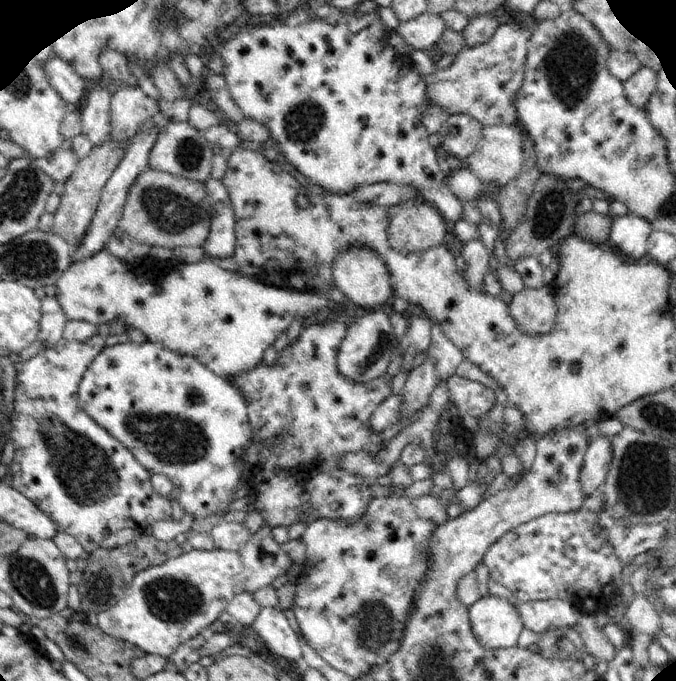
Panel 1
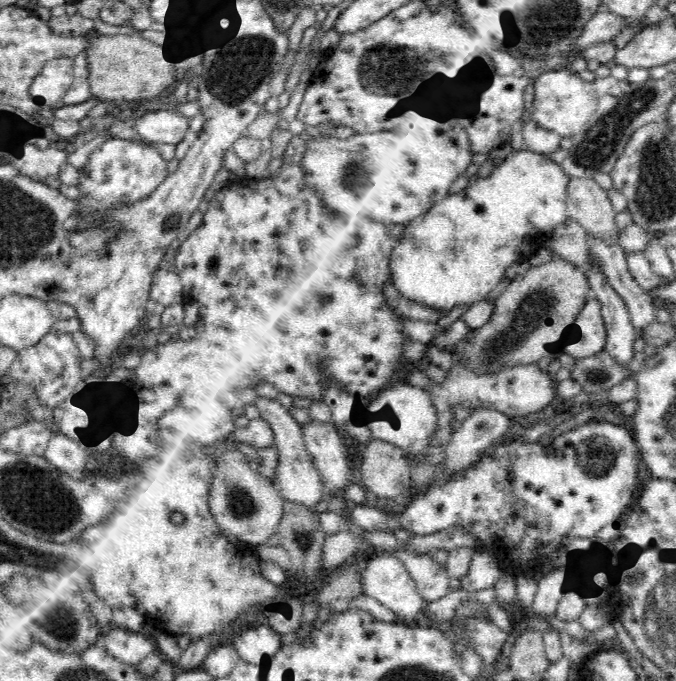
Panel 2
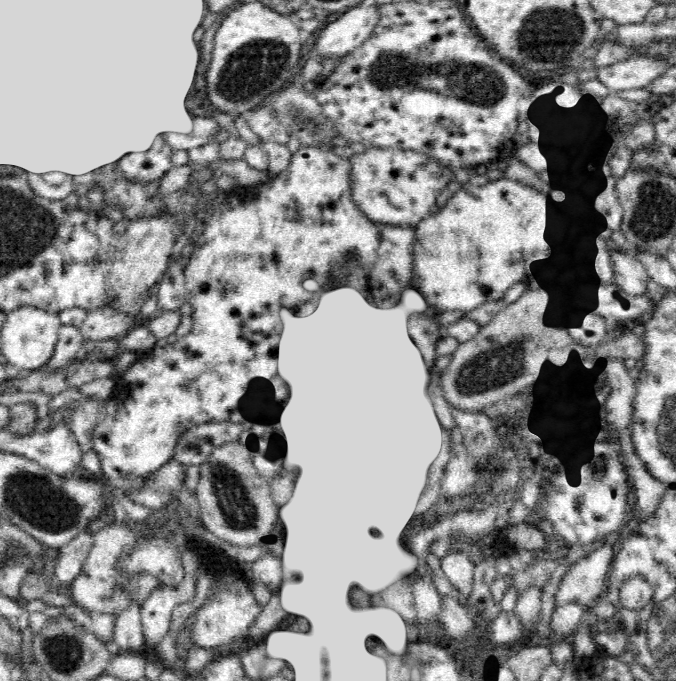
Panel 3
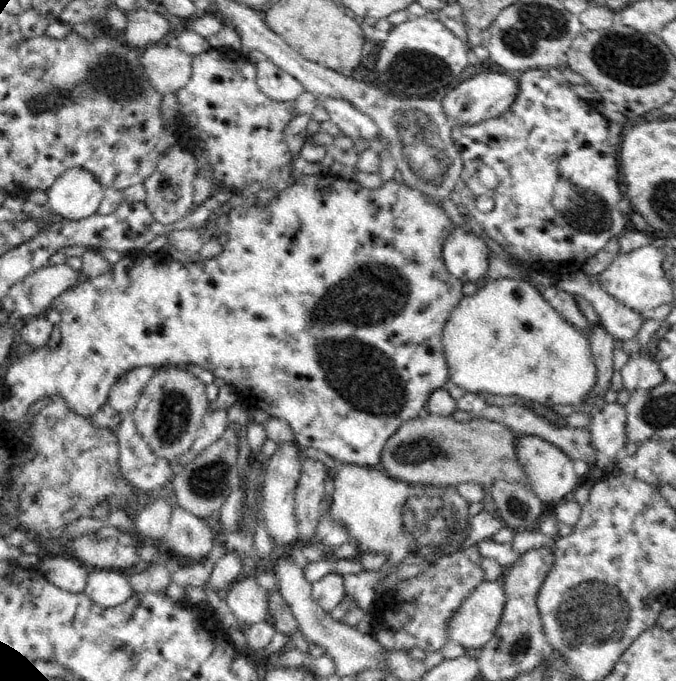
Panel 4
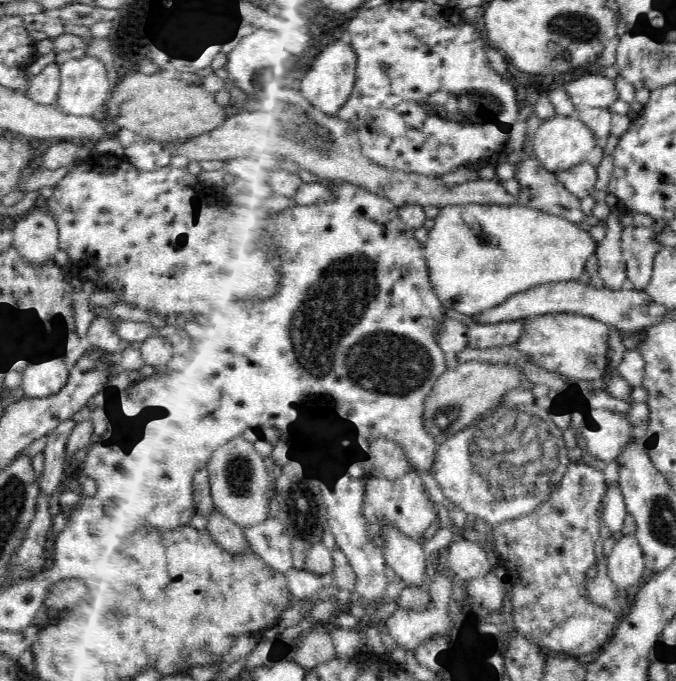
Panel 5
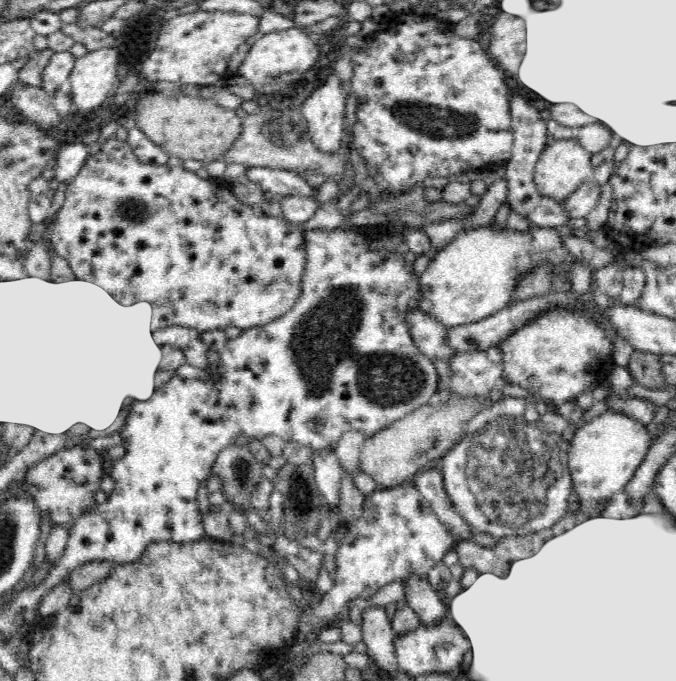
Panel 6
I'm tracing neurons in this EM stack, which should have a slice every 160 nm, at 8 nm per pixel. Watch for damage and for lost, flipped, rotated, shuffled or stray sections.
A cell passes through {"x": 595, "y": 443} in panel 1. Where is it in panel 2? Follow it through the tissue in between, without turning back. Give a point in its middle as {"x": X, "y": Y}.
{"x": 70, "y": 457}

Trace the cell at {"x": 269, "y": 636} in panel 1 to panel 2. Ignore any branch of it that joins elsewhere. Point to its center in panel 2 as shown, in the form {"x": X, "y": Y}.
{"x": 166, "y": 127}

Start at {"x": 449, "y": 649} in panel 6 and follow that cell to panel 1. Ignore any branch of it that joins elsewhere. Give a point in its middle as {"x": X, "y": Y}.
{"x": 498, "y": 157}

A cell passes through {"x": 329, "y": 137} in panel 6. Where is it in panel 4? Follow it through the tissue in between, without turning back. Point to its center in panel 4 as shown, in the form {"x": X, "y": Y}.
{"x": 487, "y": 95}

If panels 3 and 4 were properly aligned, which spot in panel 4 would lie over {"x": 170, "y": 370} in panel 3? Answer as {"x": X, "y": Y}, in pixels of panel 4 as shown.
{"x": 180, "y": 277}

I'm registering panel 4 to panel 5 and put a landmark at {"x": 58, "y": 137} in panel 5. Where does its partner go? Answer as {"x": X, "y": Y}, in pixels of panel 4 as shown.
{"x": 212, "y": 16}

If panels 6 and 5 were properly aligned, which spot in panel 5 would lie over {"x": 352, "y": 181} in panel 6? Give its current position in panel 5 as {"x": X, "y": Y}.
{"x": 354, "y": 175}

